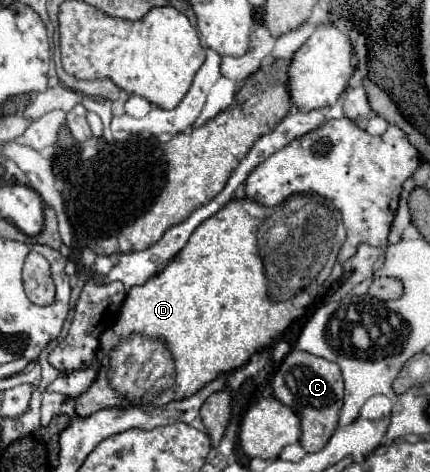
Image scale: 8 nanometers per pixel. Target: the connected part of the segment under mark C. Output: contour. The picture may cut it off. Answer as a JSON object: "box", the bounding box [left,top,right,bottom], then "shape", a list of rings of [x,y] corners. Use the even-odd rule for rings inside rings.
{"box":[273,349,343,451],"shape":[[[293,349],[281,363],[279,371],[273,377],[273,393],[279,401],[283,401],[287,407],[291,407],[301,417],[301,445],[309,451],[321,451],[327,441],[331,439],[339,411],[343,405],[343,379],[341,369],[327,359],[321,359],[317,355],[311,355],[307,351]]]}

